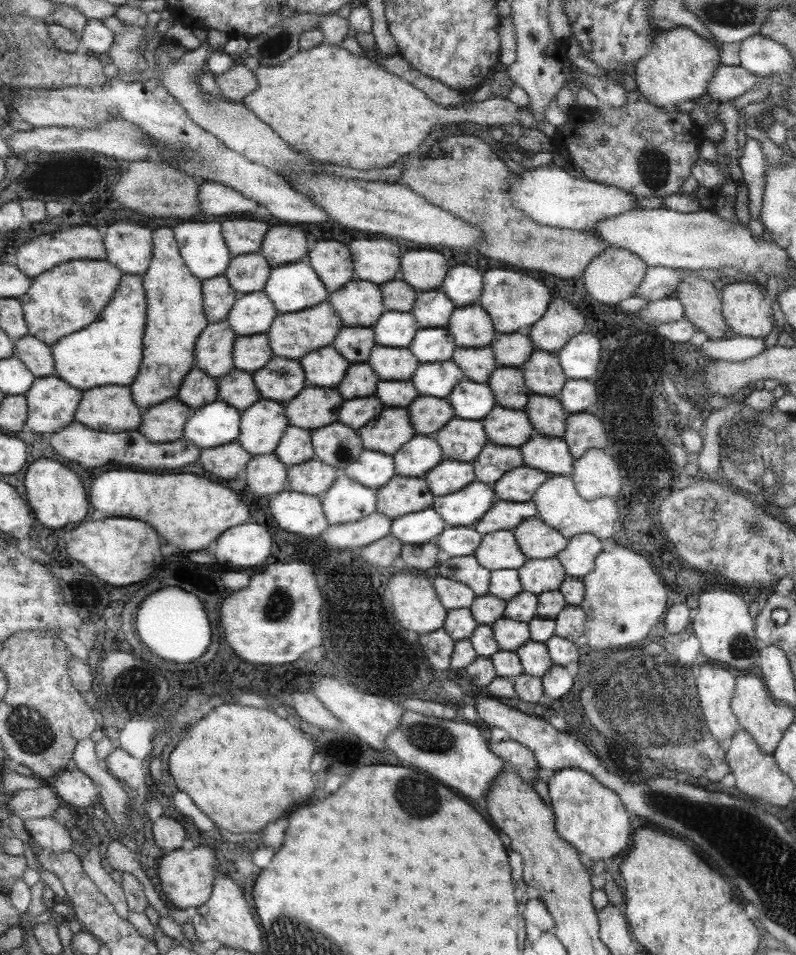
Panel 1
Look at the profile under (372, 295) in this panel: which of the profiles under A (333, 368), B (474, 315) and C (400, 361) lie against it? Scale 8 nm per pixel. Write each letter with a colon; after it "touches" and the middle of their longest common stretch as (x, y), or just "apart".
A: apart
B: apart
C: apart

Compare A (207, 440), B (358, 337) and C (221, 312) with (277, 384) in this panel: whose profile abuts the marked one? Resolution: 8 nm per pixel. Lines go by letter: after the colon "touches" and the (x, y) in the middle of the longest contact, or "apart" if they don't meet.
A: apart
B: apart
C: apart

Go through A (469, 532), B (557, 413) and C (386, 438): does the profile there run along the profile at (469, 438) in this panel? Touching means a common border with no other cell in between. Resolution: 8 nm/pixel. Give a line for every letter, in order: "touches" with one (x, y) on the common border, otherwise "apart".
A: apart
B: apart
C: apart

